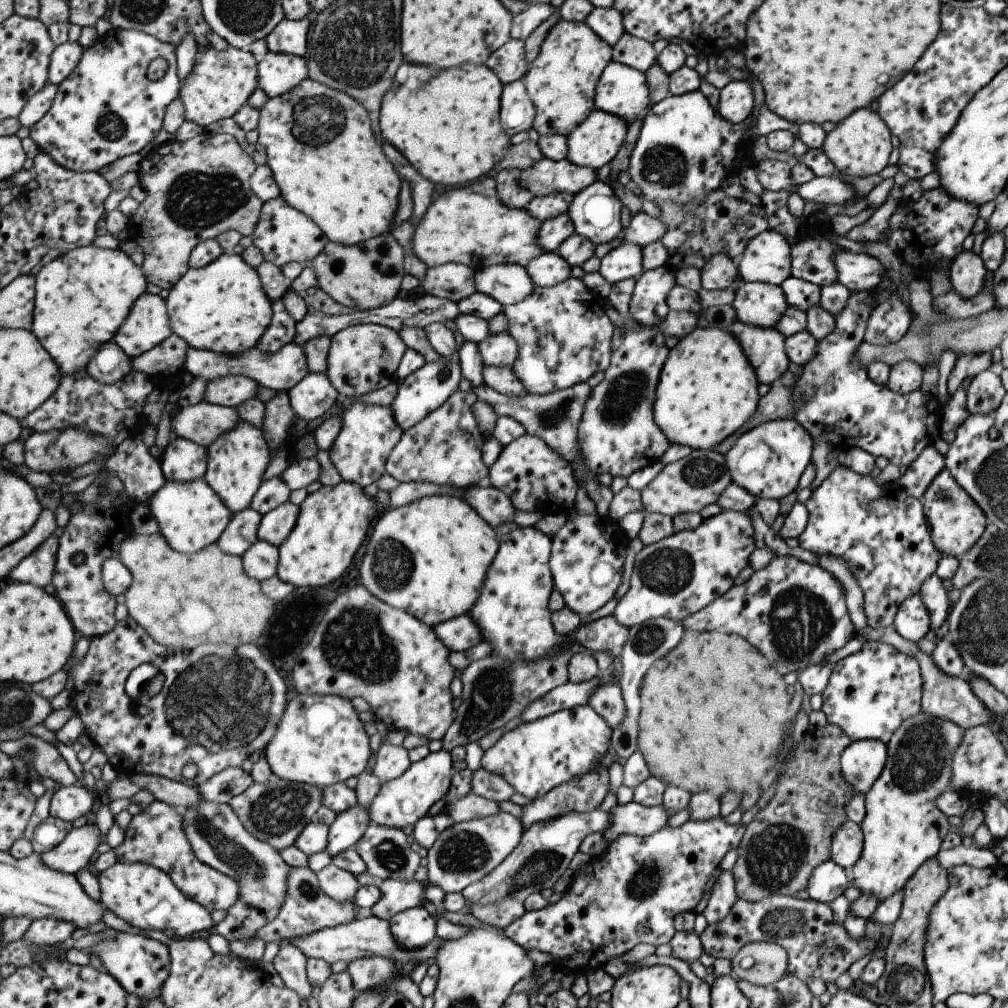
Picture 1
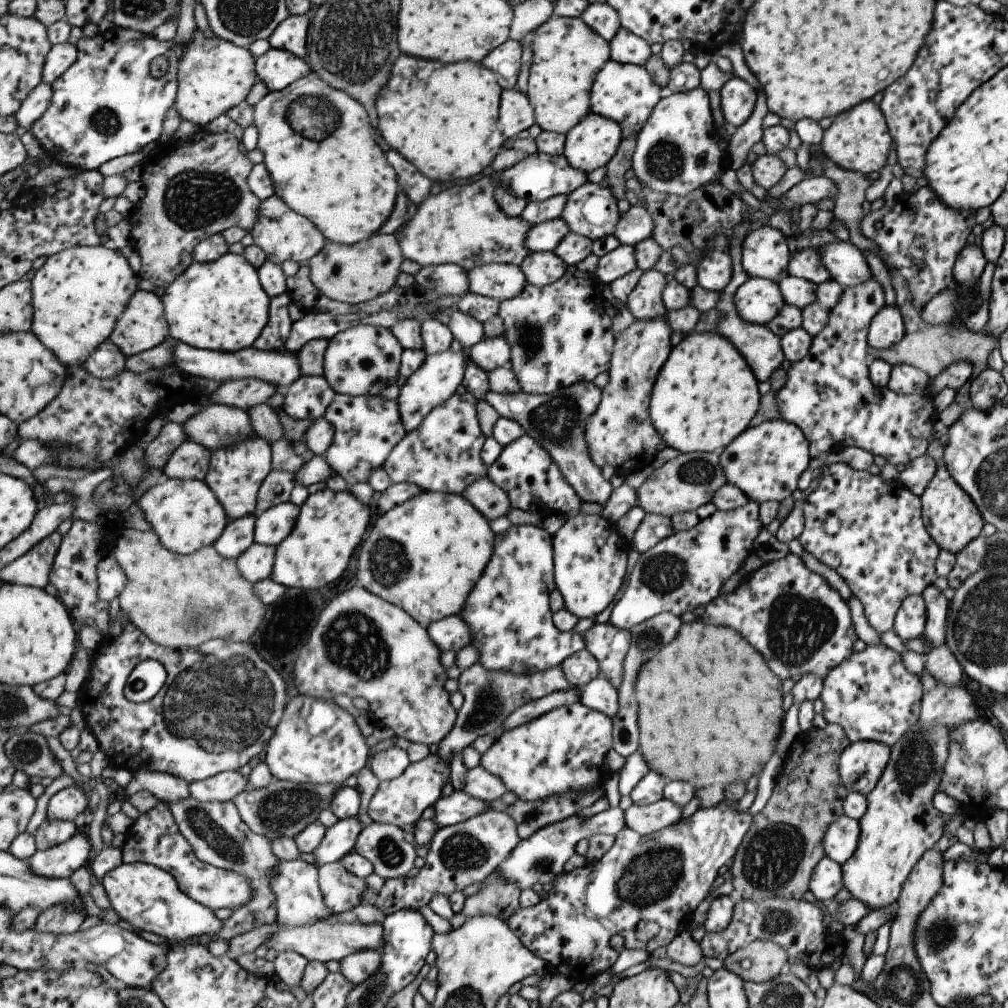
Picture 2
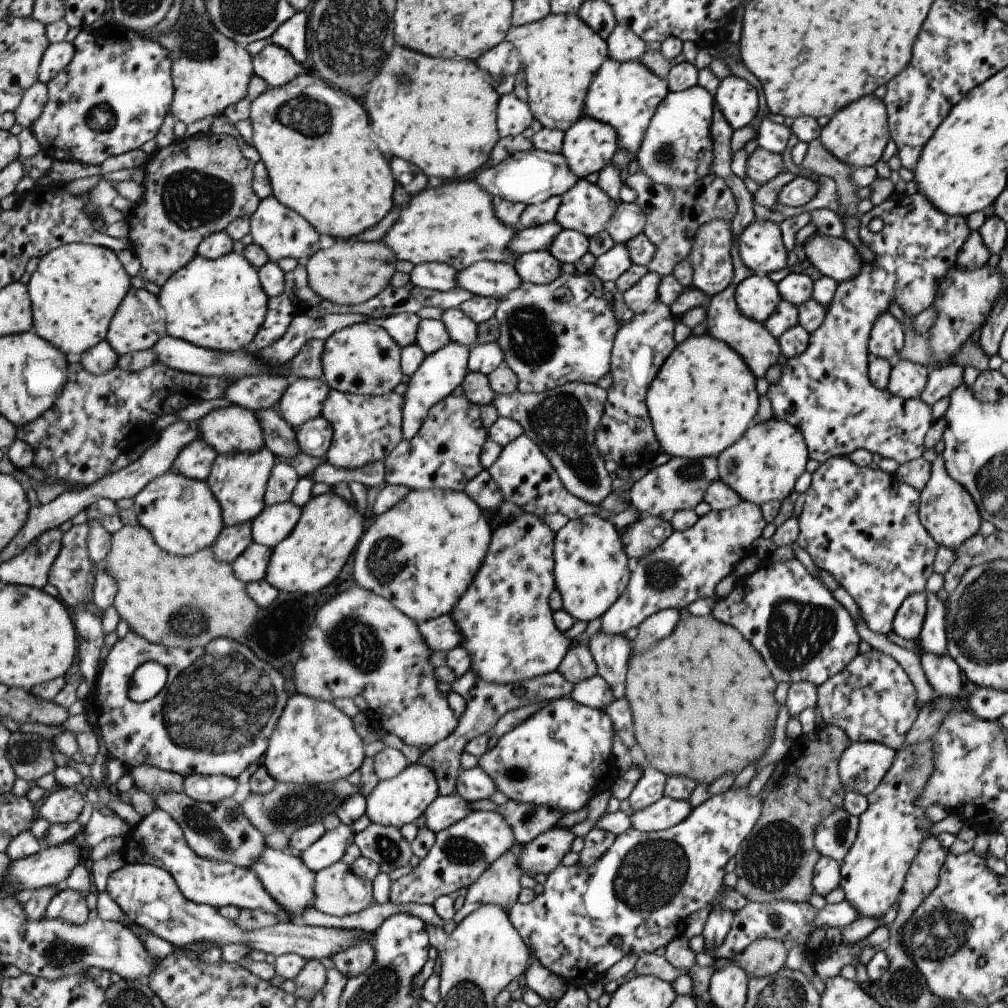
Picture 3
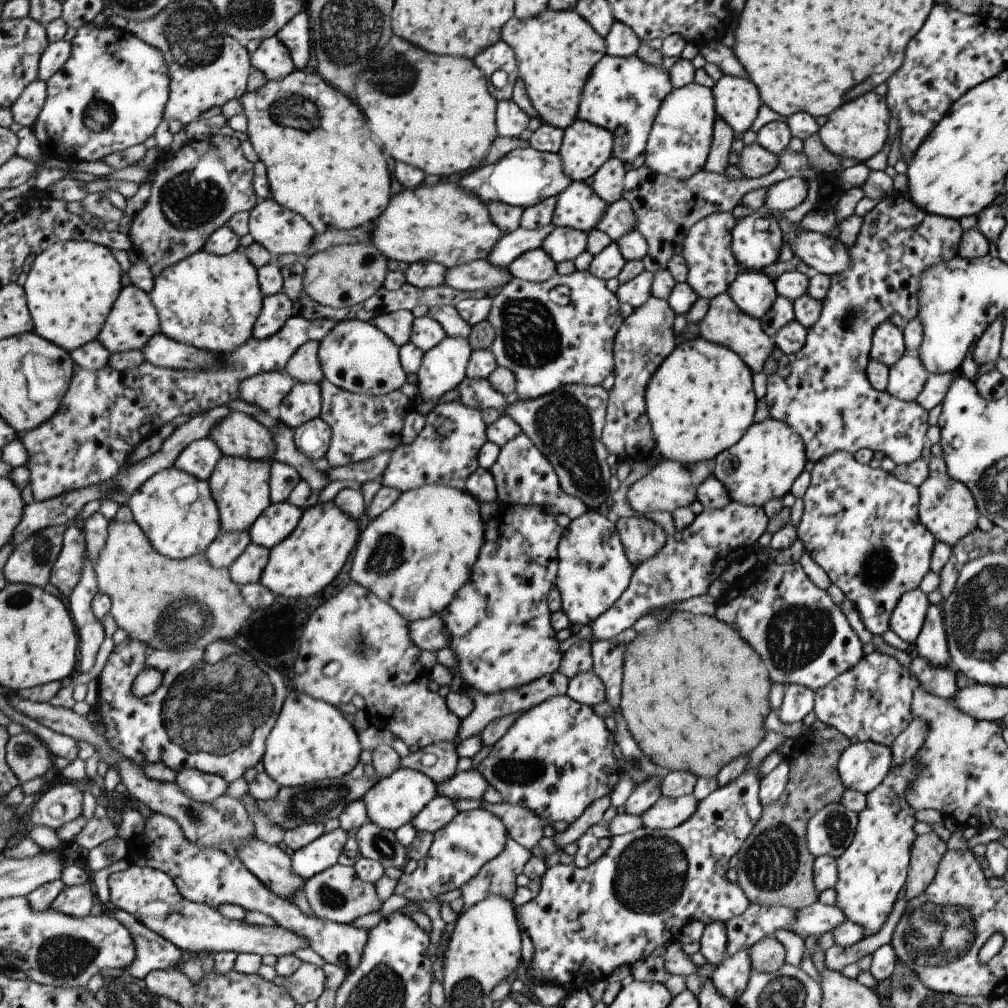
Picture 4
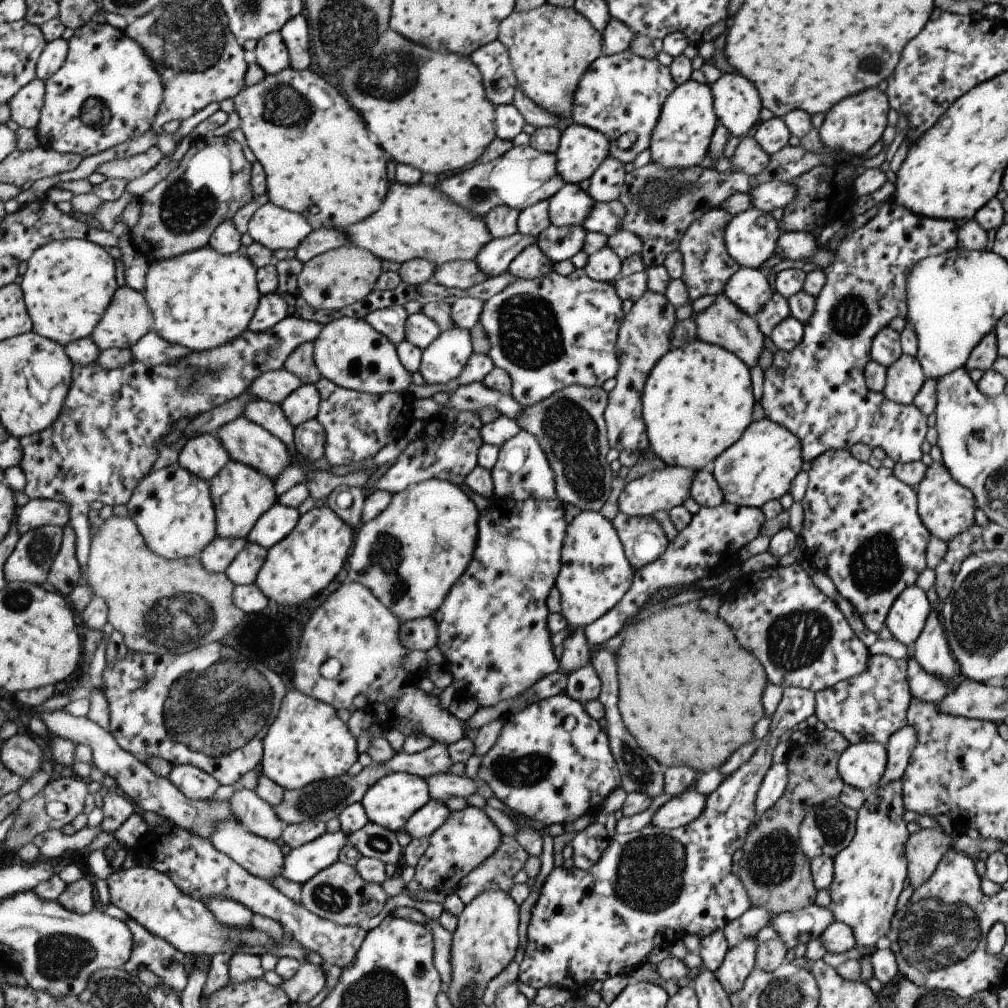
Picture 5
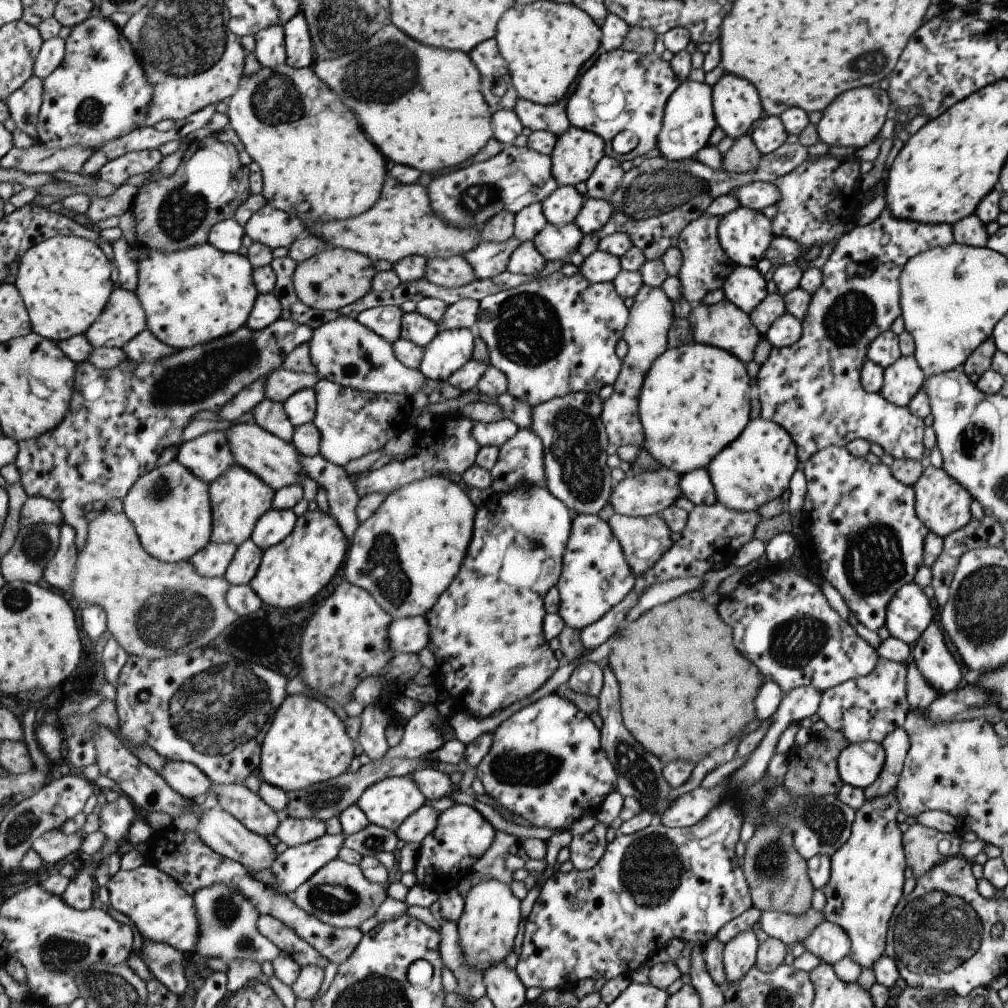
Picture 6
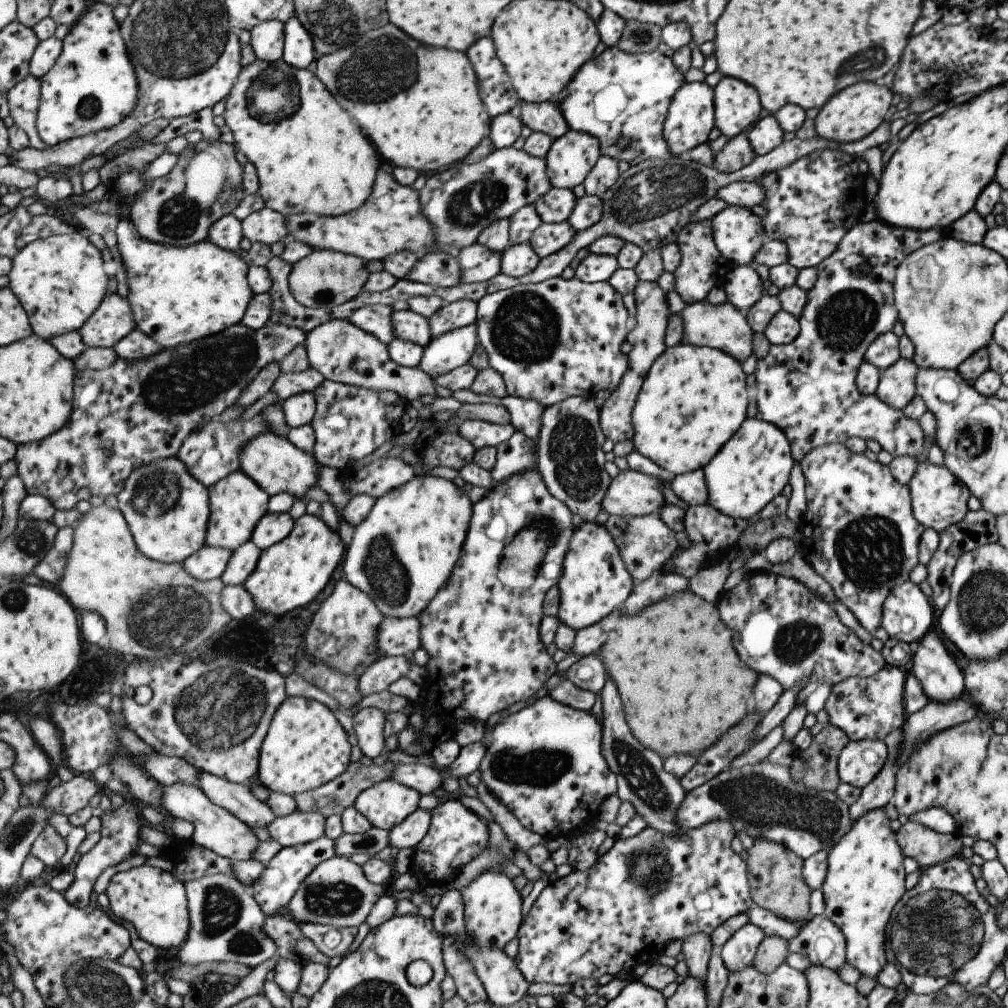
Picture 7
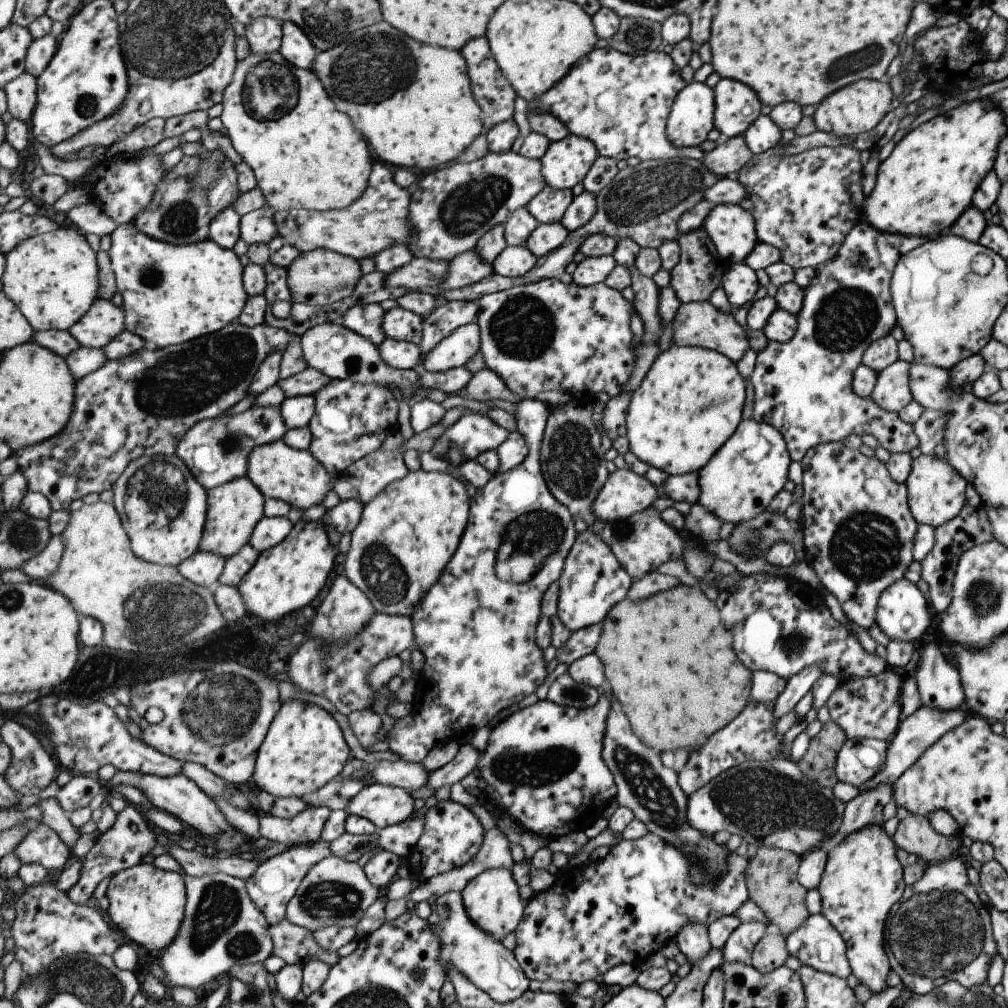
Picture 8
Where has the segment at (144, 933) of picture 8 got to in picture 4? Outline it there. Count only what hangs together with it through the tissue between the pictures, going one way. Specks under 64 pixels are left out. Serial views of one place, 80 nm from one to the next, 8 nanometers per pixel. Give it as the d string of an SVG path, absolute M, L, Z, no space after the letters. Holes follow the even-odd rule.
M131 863L129 868L113 873L109 877L109 886L111 901L115 906L131 913L153 932L177 945L177 948L192 954L237 951L282 957L310 947L306 936L301 936L279 924L257 926L244 920L229 920L217 907L186 899L174 878L161 869Z

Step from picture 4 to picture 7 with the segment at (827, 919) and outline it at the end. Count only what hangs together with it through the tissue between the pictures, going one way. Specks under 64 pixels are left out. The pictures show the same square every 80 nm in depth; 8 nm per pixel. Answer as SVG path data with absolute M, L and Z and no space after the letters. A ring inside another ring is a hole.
M753 904L745 913L748 914L748 922L760 928L765 936L775 935L788 941L792 939L808 920L790 921L786 918L778 917L768 910L762 909Z

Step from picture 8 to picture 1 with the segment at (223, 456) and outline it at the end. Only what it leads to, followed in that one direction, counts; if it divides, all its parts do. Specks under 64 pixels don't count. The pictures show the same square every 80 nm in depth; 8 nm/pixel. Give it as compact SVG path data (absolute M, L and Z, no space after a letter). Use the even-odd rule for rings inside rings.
M170 436L161 464L168 481L191 482L205 479L208 449L192 440Z

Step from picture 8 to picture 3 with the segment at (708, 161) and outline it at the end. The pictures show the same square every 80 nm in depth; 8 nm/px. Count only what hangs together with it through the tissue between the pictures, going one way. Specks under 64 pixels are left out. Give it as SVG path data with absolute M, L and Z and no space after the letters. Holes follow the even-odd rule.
M759 146L749 148L746 174L750 182L766 185L783 170L783 160L780 154L767 152Z

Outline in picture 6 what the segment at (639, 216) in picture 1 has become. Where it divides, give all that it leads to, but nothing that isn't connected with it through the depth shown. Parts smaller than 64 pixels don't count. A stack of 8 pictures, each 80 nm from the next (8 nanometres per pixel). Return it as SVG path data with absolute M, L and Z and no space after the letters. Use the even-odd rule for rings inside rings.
M585 197L573 223L583 235L596 233L606 222L609 222L612 214L613 207L609 201Z

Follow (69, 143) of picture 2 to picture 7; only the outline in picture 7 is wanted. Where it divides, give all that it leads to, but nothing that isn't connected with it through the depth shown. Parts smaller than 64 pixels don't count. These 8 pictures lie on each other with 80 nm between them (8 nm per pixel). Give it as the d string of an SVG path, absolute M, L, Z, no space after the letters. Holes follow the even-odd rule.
M101 2L90 4L85 14L69 29L59 60L42 78L37 126L41 138L49 147L121 124L137 108L142 97L136 66L129 58L128 45L120 23L113 16L113 8Z

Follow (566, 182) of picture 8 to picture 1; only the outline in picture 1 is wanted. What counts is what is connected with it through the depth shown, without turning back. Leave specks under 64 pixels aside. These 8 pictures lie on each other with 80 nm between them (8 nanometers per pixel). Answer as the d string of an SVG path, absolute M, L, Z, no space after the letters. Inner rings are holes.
M594 108L587 115L587 118L566 136L566 159L574 165L597 171L603 164L609 163L617 154L619 147L622 145L626 128L627 124L622 118Z

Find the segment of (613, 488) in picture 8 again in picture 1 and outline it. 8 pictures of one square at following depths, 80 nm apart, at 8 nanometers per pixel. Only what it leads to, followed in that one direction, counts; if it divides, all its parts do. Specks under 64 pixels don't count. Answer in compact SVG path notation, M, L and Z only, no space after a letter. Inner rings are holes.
M692 449L678 461L667 463L663 469L640 490L640 501L645 513L659 513L668 517L698 513L704 506L716 502L717 497L731 483L724 455L711 449Z

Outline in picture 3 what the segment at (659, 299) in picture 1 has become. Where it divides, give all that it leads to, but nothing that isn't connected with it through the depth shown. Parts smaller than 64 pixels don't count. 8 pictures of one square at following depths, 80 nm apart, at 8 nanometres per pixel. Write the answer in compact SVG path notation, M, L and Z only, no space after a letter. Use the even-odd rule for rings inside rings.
M647 271L631 288L622 292L622 300L625 306L634 315L640 315L653 308L658 300L657 287L660 276L657 273Z

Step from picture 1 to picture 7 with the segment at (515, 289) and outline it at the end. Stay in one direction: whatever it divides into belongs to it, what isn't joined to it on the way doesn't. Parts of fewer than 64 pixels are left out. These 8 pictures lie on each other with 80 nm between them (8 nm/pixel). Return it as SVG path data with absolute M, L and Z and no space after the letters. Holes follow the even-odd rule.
M433 252L419 256L405 279L447 288L460 282L460 268L454 253Z

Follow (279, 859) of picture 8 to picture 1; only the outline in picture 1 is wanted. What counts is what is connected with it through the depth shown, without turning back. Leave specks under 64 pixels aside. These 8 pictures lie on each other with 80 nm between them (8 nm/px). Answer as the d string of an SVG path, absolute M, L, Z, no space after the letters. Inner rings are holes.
M356 804L345 809L330 824L330 841L327 851L331 858L349 850L362 838L369 825L373 822L369 806Z

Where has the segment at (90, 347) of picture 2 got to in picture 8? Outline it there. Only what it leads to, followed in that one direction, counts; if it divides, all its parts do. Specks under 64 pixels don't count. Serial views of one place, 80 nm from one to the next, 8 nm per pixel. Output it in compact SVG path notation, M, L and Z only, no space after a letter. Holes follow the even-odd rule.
M59 228L55 232L30 238L5 255L6 271L2 288L24 312L36 331L70 331L99 300L100 268L98 252L91 248L85 234L76 228Z

